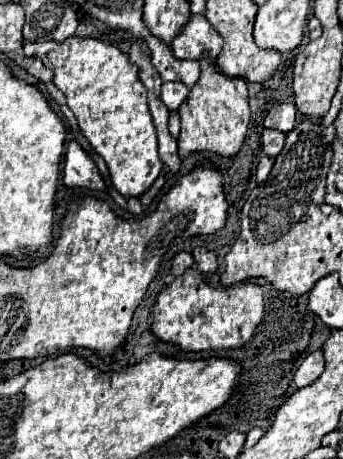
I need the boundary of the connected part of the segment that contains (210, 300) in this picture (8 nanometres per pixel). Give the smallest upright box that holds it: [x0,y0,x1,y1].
[152,267,264,353]

